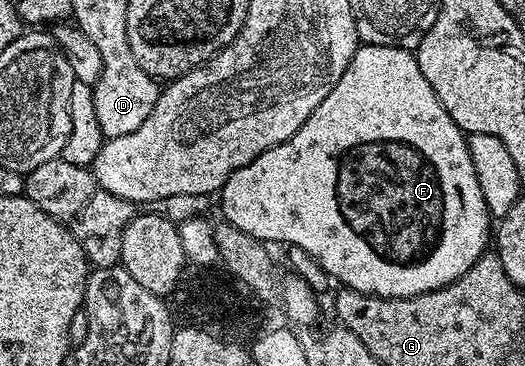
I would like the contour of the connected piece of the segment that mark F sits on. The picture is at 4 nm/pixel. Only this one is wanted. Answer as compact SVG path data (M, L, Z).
M360 44L349 67L345 67L345 75L341 75L333 91L321 99L321 107L305 119L303 126L288 141L257 155L253 163L245 163L245 167L233 171L217 200L223 208L222 220L226 224L264 243L292 241L297 248L304 249L329 276L336 277L340 286L367 293L370 297L412 297L445 287L465 275L465 271L469 271L469 267L473 267L473 263L488 252L493 237L493 218L485 207L485 195L481 195L481 183L477 183L477 171L473 171L473 159L469 159L469 147L463 130L453 123L449 111L441 107L441 99L437 99L433 87L429 87L429 79L421 75L414 52L384 45Z

